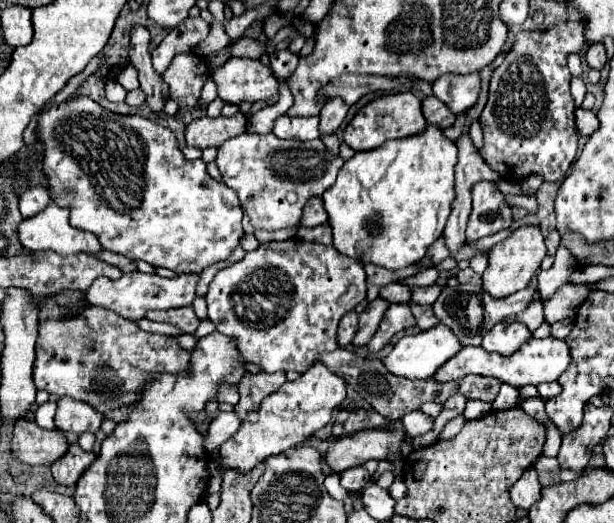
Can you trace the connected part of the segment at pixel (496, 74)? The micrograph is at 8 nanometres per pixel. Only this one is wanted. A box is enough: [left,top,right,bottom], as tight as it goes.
[479,21,585,181]

